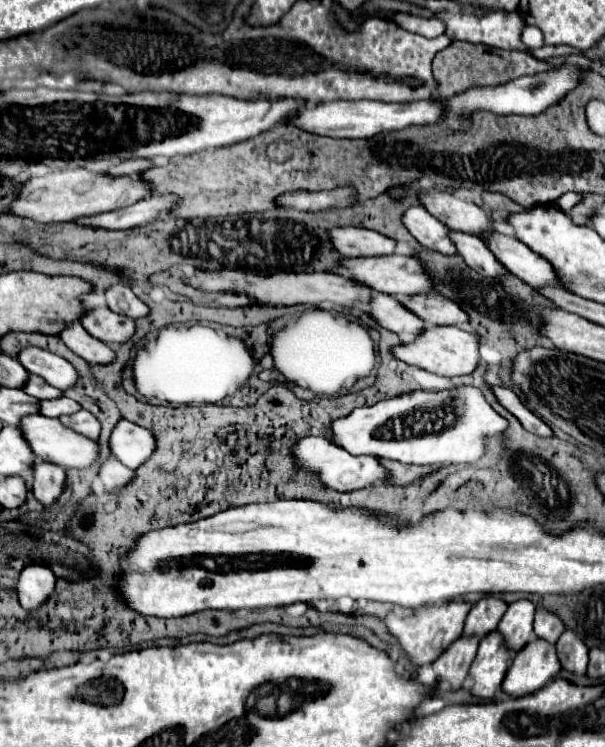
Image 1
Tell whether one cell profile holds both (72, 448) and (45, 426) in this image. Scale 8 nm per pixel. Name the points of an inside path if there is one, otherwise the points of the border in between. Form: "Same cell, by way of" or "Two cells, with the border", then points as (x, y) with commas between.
Same cell, by way of (55, 443)

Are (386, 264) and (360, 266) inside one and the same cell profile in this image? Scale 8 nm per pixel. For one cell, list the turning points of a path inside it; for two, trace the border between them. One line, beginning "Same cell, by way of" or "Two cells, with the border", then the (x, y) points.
Same cell, by way of (367, 272)

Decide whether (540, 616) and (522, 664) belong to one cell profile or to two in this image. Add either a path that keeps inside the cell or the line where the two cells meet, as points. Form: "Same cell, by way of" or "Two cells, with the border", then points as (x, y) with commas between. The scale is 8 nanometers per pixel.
Two cells, with the border (534, 638), (542, 639), (542, 642), (549, 642), (551, 645), (555, 645)

